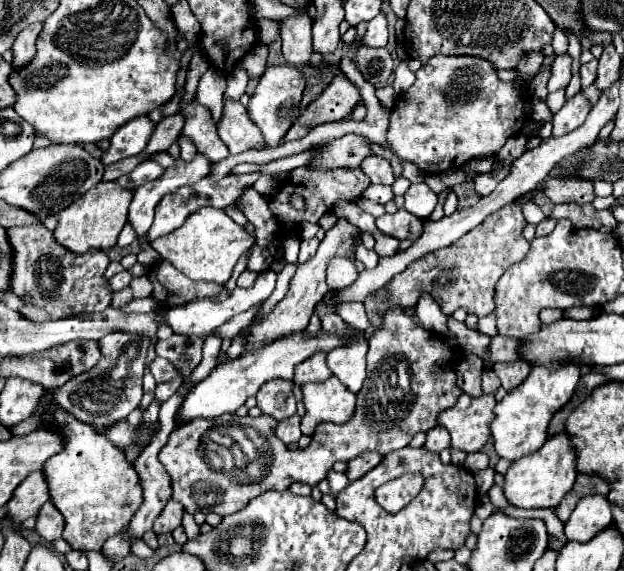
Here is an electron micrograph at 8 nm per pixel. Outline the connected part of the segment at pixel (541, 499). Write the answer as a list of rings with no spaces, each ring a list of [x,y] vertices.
[[[568,434],[550,436],[542,448],[512,462],[512,466],[504,476],[506,500],[516,508],[556,508],[576,480],[574,462],[576,454],[572,452],[570,436]]]

